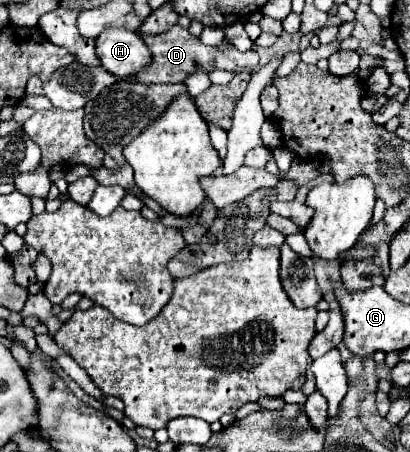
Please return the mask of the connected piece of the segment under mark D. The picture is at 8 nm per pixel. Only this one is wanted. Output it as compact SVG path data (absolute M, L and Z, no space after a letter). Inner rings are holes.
M174 25L162 35L140 35L140 37L144 39L146 47L150 49L152 61L138 75L128 75L126 79L118 79L118 81L128 81L128 83L134 83L134 81L136 83L184 83L196 71L206 71L206 73L210 73L214 69L240 71L244 67L256 67L258 65L258 53L254 49L238 51L236 47L228 47L228 49L208 47L182 25Z

